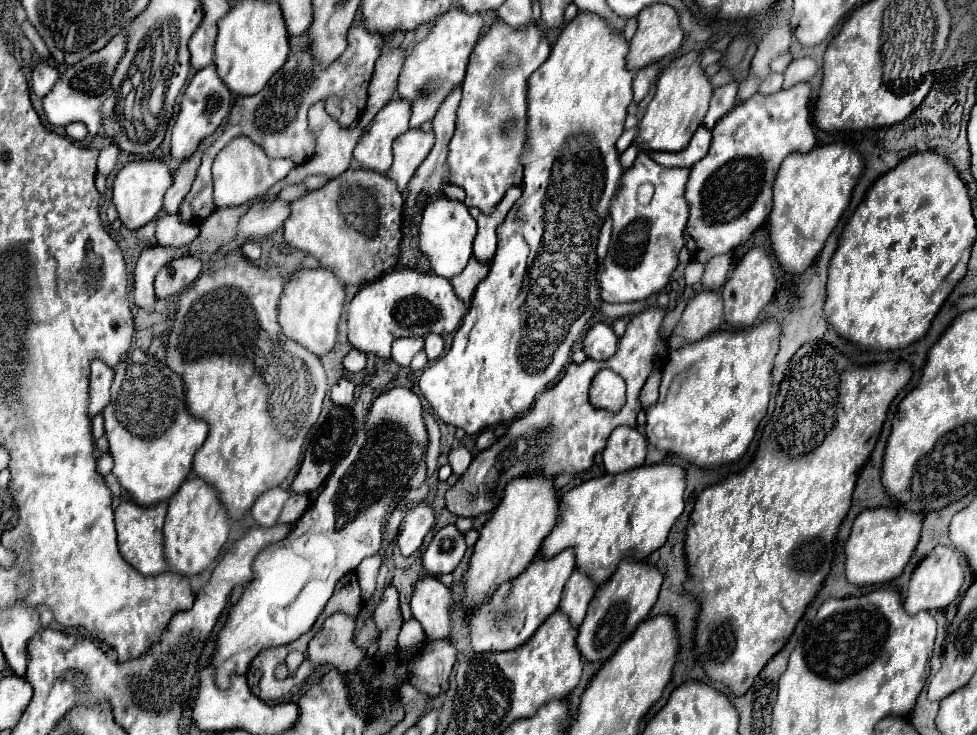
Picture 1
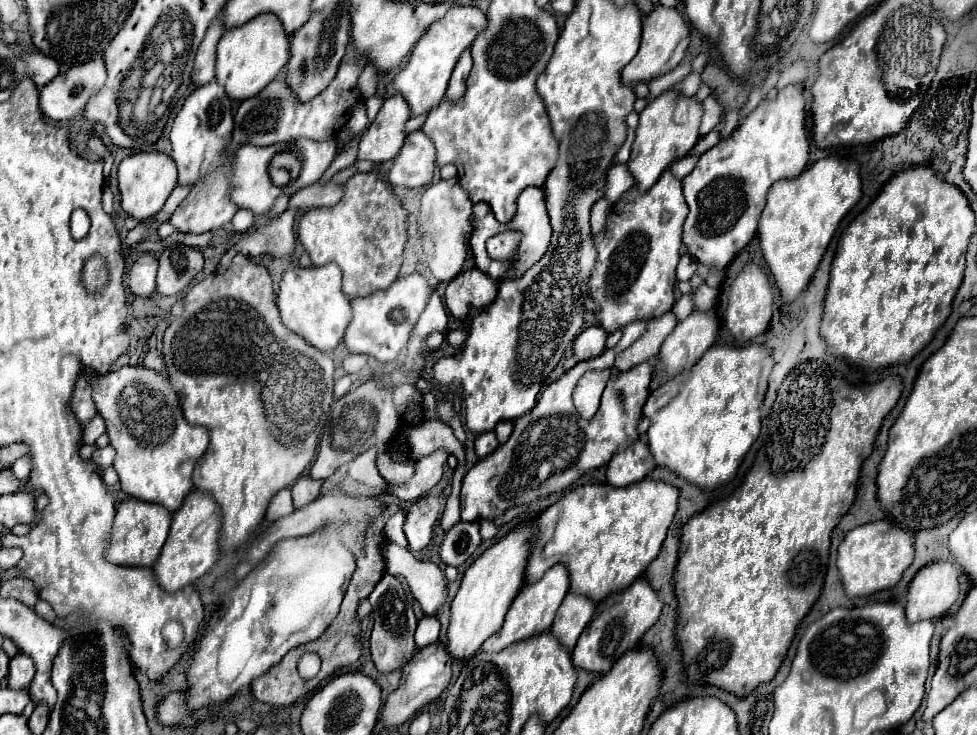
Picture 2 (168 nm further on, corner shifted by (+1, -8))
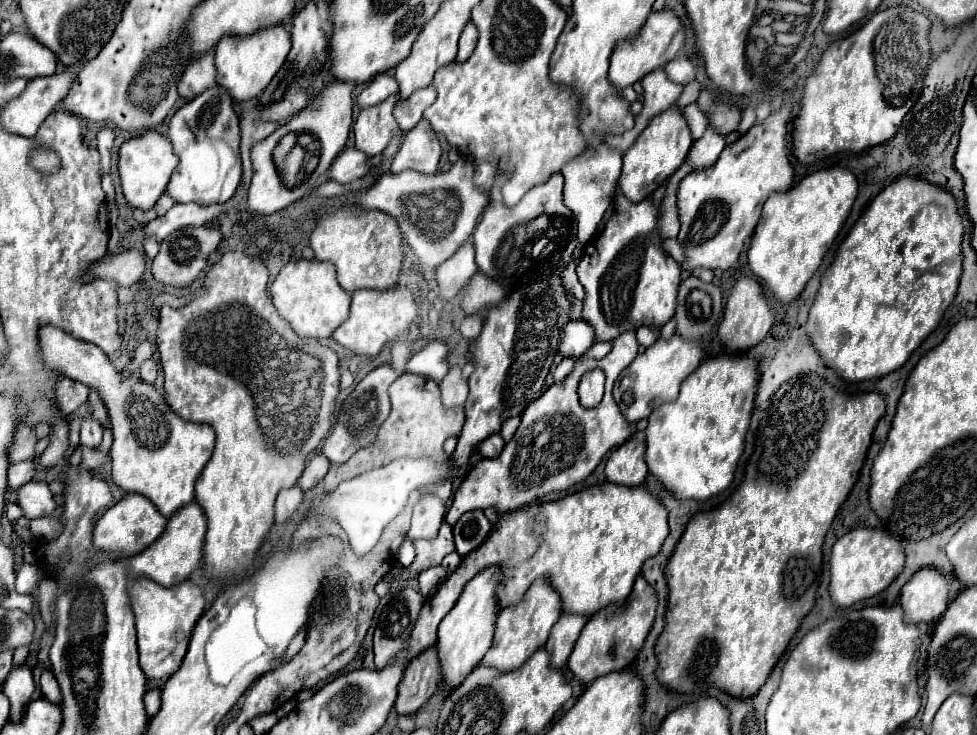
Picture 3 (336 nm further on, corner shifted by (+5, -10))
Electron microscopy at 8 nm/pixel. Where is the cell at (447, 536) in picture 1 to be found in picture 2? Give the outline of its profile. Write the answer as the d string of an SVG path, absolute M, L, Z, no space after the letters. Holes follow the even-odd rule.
M458 522L444 536L440 546L440 560L446 566L460 566L474 554L480 542L478 522Z

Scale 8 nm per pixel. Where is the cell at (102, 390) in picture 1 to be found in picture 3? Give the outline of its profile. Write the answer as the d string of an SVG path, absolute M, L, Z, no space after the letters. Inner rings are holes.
M58 378L56 380L56 404L62 416L78 410L88 400L88 386L82 382L74 382L72 378Z

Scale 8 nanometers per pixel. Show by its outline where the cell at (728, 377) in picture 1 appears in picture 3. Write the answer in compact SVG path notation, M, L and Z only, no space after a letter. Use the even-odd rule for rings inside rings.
M716 356L704 360L694 374L690 374L680 394L672 402L654 406L646 428L646 464L648 470L662 482L662 486L678 500L704 502L726 490L734 478L738 458L744 452L744 436L750 426L758 384L758 364L750 356Z

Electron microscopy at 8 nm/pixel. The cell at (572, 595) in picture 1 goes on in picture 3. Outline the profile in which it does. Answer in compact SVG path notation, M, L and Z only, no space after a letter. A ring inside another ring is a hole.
M562 614L558 618L558 622L554 624L550 638L546 642L546 652L550 654L550 666L554 666L556 670L566 666L568 656L572 654L574 642L578 640L578 634L582 632L584 624L588 622L586 616L580 614Z

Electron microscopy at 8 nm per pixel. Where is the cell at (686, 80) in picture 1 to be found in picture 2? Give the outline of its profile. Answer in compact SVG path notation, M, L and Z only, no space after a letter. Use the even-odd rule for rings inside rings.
M666 90L658 98L648 102L648 106L640 112L640 124L636 128L636 140L632 144L632 154L628 160L628 170L642 192L646 192L674 160L690 154L690 150L700 140L700 120L702 102L688 98L678 90Z

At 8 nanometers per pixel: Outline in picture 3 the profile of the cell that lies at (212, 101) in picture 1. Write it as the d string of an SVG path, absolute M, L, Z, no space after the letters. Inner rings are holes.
M212 86L198 98L184 104L170 120L168 136L174 154L180 158L166 192L176 202L196 202L202 206L224 204L236 192L242 180L240 130L232 98L222 86Z

